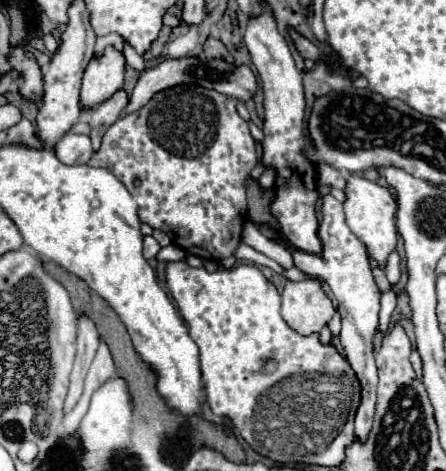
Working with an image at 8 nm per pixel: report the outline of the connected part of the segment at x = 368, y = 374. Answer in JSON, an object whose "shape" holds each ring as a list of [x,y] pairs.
{"shape":[[[326,194],[322,198],[320,240],[322,240],[322,252],[320,254],[292,250],[288,244],[284,244],[284,246],[292,252],[296,268],[300,268],[306,274],[322,276],[330,284],[330,288],[338,300],[338,312],[342,314],[342,332],[340,332],[342,352],[348,358],[348,362],[350,362],[352,370],[356,372],[356,378],[362,386],[362,398],[360,398],[360,406],[358,406],[356,418],[354,418],[356,436],[360,440],[366,440],[366,436],[372,428],[372,418],[374,418],[377,400],[378,370],[374,364],[372,338],[378,332],[380,290],[374,282],[364,244],[360,242],[360,238],[356,238],[356,234],[352,234],[352,230],[348,230],[348,224],[344,218],[344,208],[332,194]]]}

